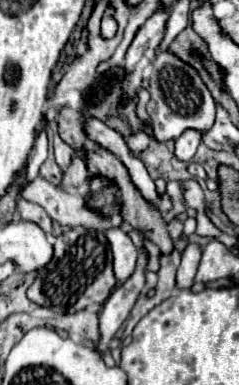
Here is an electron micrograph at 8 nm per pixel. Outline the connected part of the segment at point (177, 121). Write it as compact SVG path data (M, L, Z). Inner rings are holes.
M169 51L157 53L149 77L149 93L151 99L147 103L147 113L151 117L151 129L157 141L165 143L169 139L177 139L187 127L195 127L199 131L211 129L211 123L215 121L215 101L199 73L177 55Z

